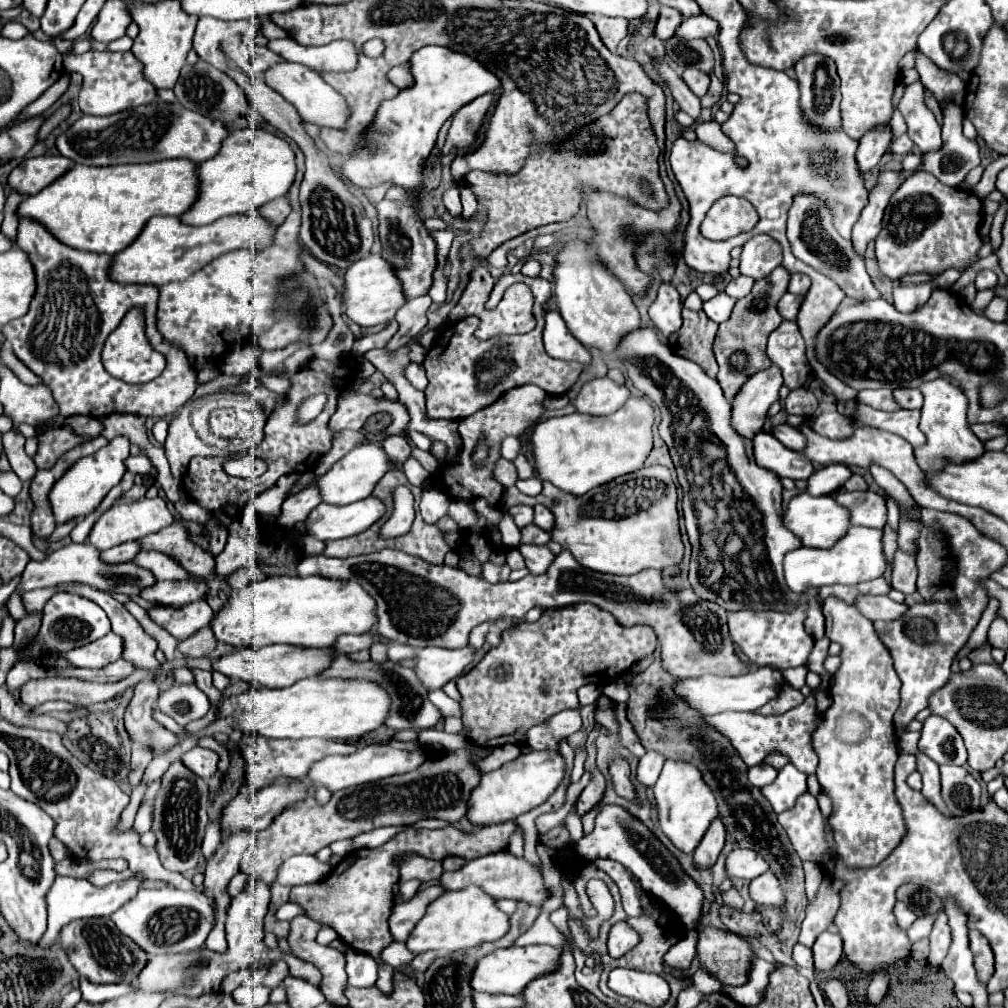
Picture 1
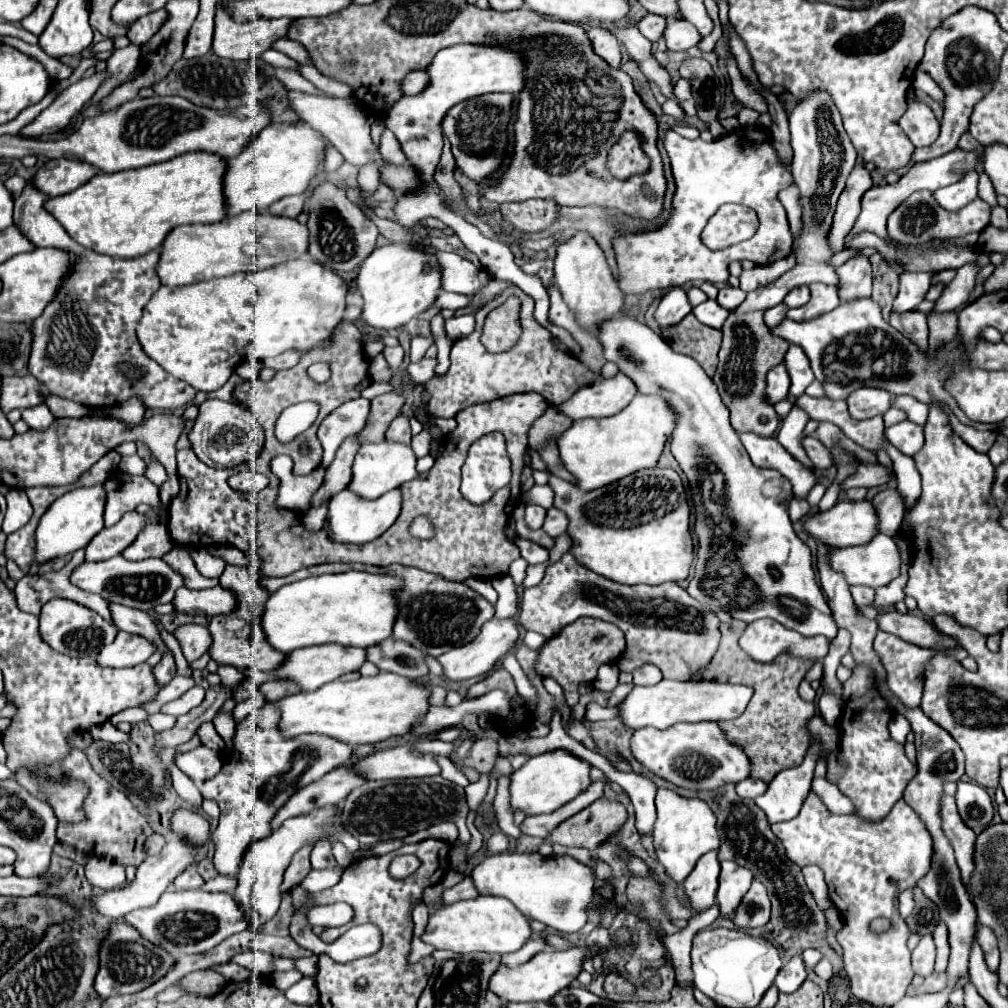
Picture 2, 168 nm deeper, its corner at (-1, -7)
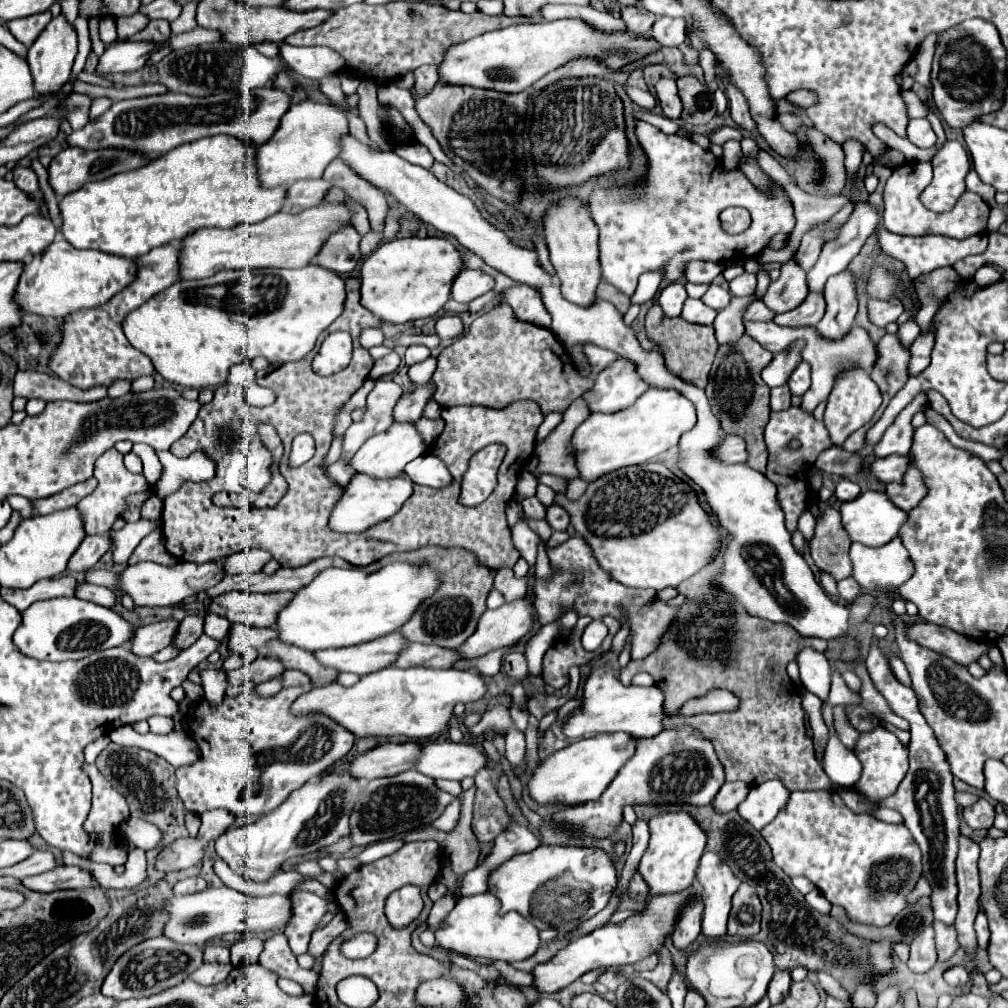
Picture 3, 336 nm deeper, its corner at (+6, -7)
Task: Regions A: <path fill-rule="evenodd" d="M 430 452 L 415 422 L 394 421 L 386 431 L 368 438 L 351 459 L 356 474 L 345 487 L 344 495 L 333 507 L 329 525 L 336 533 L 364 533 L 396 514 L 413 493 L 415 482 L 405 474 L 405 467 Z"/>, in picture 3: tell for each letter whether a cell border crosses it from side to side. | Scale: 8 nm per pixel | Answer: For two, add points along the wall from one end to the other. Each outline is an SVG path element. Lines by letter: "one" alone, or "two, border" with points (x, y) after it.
A: two, border (356, 473), (362, 472), (378, 478), (393, 477), (402, 472), (404, 473)

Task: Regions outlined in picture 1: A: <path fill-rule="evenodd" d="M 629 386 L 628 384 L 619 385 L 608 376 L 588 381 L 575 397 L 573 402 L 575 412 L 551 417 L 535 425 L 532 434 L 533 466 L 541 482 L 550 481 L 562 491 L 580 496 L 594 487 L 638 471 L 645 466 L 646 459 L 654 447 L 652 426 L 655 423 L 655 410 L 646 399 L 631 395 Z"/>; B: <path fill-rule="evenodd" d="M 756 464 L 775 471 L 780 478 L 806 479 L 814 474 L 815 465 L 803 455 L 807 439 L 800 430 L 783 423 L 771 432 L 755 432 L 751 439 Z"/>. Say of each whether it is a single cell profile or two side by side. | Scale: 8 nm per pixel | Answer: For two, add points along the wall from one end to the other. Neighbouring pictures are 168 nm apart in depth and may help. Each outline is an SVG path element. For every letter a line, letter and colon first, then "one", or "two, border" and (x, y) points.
A: two, border (630, 394), (615, 411), (607, 415), (590, 415), (575, 411)
B: two, border (771, 432), (775, 438), (790, 449), (802, 452)

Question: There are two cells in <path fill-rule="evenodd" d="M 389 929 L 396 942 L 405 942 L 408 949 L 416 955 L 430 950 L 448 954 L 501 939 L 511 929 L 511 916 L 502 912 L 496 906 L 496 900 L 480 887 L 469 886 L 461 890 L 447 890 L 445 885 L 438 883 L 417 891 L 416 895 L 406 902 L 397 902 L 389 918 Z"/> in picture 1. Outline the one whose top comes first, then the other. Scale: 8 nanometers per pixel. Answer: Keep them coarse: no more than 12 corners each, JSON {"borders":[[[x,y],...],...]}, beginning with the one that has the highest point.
{"borders":[[[438,883],[397,902],[389,918],[396,942],[405,942],[428,905],[446,893]],[[480,887],[447,890],[405,943],[416,955],[494,942],[511,916]]]}

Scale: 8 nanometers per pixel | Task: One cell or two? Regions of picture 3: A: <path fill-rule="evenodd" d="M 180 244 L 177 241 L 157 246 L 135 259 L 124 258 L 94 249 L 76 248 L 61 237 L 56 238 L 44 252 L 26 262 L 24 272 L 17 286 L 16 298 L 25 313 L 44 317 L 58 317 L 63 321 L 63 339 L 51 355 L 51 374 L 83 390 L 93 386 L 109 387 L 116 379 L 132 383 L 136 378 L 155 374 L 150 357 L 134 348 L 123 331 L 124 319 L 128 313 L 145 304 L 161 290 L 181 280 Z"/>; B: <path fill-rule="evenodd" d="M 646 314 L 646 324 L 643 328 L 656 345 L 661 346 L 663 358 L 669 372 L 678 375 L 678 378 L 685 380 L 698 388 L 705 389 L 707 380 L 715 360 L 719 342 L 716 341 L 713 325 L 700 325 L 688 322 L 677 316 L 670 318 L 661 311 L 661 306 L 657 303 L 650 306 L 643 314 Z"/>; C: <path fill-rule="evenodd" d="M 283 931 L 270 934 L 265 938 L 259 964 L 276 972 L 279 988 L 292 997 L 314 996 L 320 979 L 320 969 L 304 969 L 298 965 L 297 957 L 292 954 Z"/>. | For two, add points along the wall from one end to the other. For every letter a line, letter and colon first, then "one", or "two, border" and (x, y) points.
A: two, border (135, 259), (138, 272), (124, 289), (101, 305), (78, 309), (63, 318)
B: one
C: two, border (278, 977), (284, 976), (295, 981), (306, 993)

